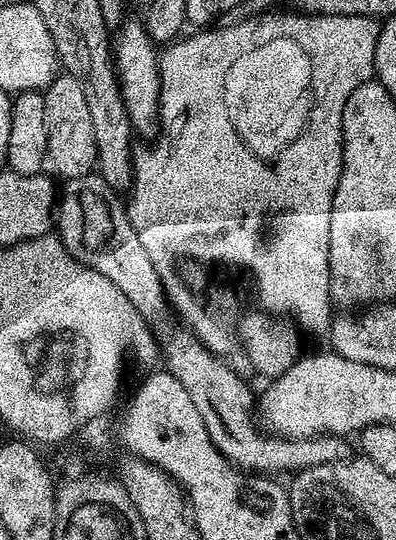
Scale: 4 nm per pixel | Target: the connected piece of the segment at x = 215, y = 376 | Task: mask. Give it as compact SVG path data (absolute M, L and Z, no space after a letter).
M98 173L69 179L63 186L54 212L54 231L60 244L82 265L102 273L102 277L110 277L110 281L114 281L114 285L126 293L130 305L140 311L140 316L148 322L149 327L158 332L163 366L174 377L178 377L178 381L182 381L186 393L190 393L190 401L194 401L194 406L202 416L212 443L227 457L229 463L254 473L295 473L303 471L305 467L349 458L349 440L338 435L282 439L261 430L254 418L254 395L252 399L247 381L240 379L238 372L231 371L224 364L225 360L204 346L191 330L188 332L180 327L168 327L170 300L164 282L160 280L150 253L146 253L142 241L138 241L138 233L128 219L125 204L117 191L106 185Z

